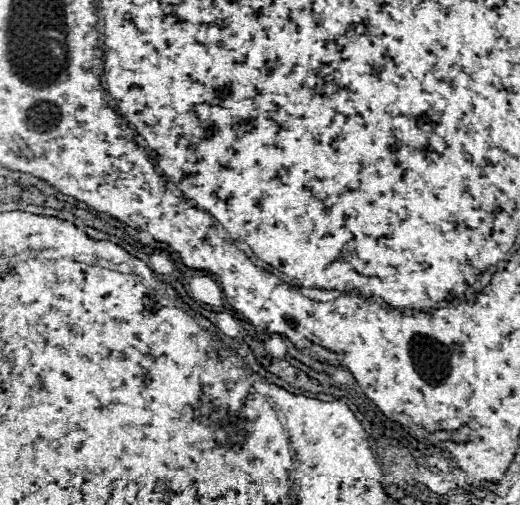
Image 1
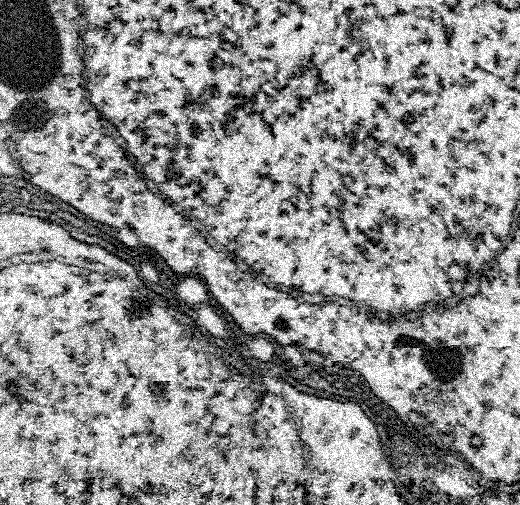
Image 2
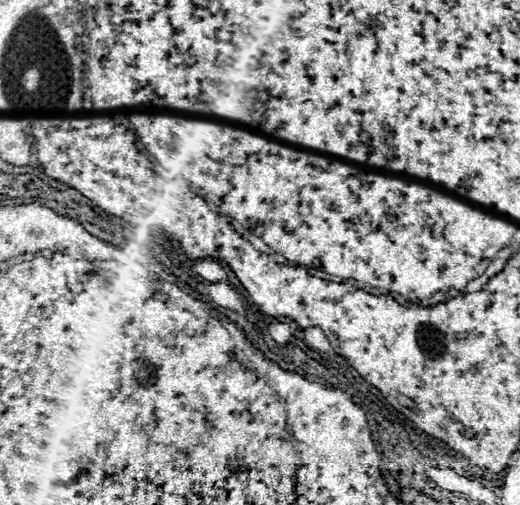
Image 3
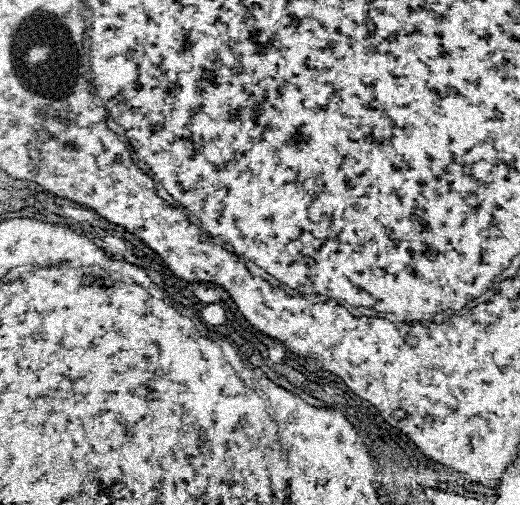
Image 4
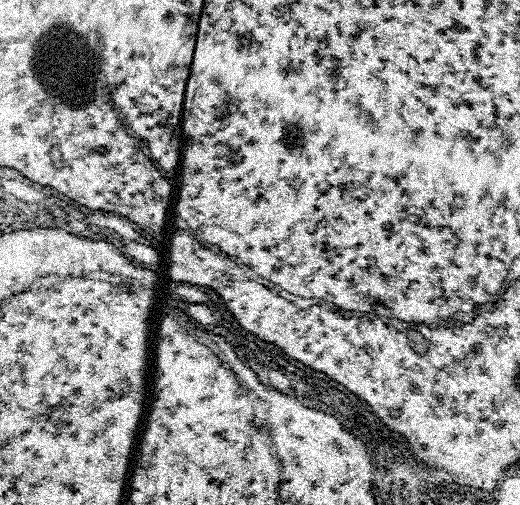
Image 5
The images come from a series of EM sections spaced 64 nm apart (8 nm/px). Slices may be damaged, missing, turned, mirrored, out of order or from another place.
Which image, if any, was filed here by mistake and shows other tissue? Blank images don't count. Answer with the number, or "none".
none

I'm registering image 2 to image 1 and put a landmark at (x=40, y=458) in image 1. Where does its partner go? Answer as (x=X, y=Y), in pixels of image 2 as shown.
(x=54, y=458)

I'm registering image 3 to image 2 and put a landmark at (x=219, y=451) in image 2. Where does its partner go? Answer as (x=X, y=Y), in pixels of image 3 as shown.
(x=210, y=436)

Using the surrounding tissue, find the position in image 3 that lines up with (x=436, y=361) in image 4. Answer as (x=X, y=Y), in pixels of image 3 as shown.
(x=441, y=344)

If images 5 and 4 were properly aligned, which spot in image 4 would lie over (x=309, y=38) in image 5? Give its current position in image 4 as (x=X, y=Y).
(x=332, y=44)

